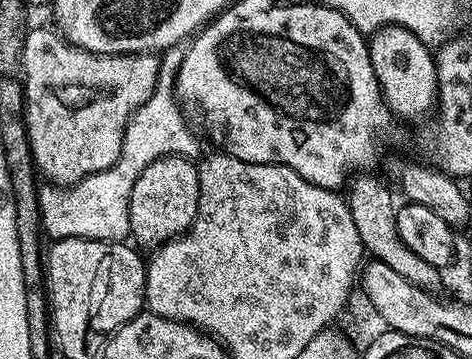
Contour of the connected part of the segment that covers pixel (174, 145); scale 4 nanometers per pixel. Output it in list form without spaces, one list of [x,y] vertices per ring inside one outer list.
[[[176,43],[162,52],[160,72],[154,93],[146,105],[132,114],[124,134],[122,153],[110,169],[88,175],[71,187],[44,185],[39,188],[41,228],[49,240],[57,239],[106,239],[124,241],[130,235],[130,193],[134,181],[158,157],[184,155],[193,161],[199,160],[201,136],[188,128],[185,112],[176,98],[176,74],[182,65],[186,47]]]

